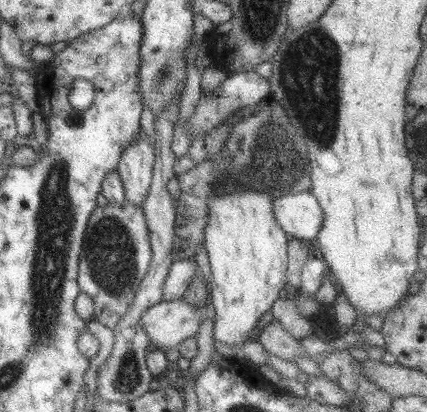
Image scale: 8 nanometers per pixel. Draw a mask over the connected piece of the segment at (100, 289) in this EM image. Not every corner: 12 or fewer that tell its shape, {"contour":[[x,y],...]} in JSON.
{"contour":[[141,206],[95,207],[77,286],[113,329],[152,251]]}

